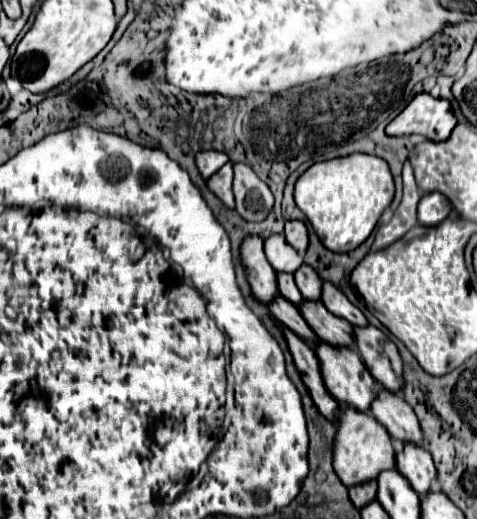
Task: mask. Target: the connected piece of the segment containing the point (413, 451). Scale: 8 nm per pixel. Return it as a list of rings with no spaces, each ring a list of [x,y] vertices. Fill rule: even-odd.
[[[403,442],[401,450],[395,454],[397,470],[411,482],[413,490],[423,496],[431,490],[431,482],[437,478],[431,454],[413,442]]]

